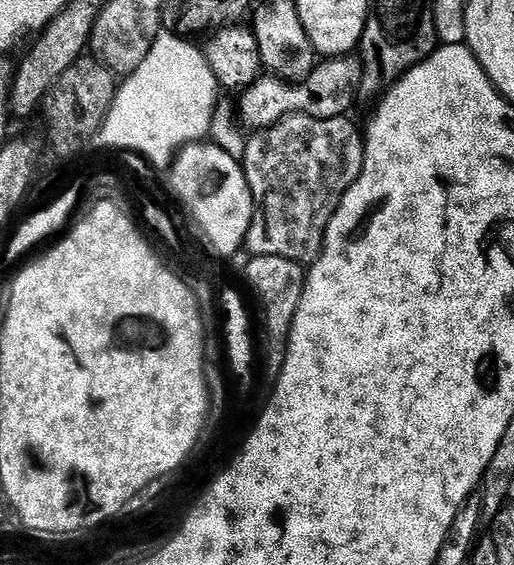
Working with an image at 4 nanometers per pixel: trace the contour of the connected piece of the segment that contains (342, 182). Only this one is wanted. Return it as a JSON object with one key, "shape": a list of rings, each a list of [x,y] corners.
{"shape":[[[287,115],[284,119],[279,119],[273,127],[266,127],[255,132],[253,139],[249,138],[245,142],[245,155],[242,160],[244,168],[244,176],[250,185],[250,193],[252,194],[252,224],[248,230],[246,240],[246,251],[249,256],[253,255],[281,255],[287,259],[292,259],[301,265],[311,265],[316,262],[320,251],[324,247],[324,234],[330,225],[330,221],[334,217],[334,213],[338,209],[338,205],[342,201],[342,197],[350,189],[350,185],[356,183],[357,177],[362,173],[362,165],[364,164],[364,137],[361,128],[356,128],[354,124],[344,115],[335,115],[329,119],[319,119],[313,115]]]}

